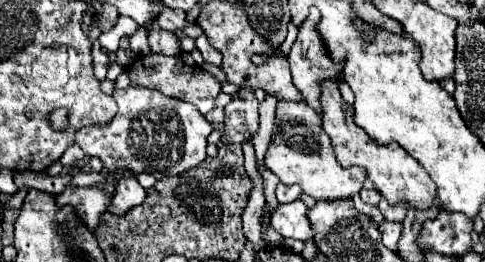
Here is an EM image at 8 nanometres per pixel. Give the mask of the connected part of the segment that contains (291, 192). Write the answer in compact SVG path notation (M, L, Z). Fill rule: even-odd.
M278 184L276 188L276 198L280 204L284 202L290 202L290 200L298 200L302 194L302 188L300 186L284 186L284 184Z

